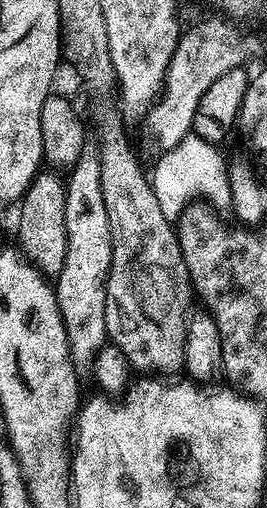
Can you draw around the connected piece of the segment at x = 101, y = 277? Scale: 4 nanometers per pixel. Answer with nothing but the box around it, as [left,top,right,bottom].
[56,142,112,365]

